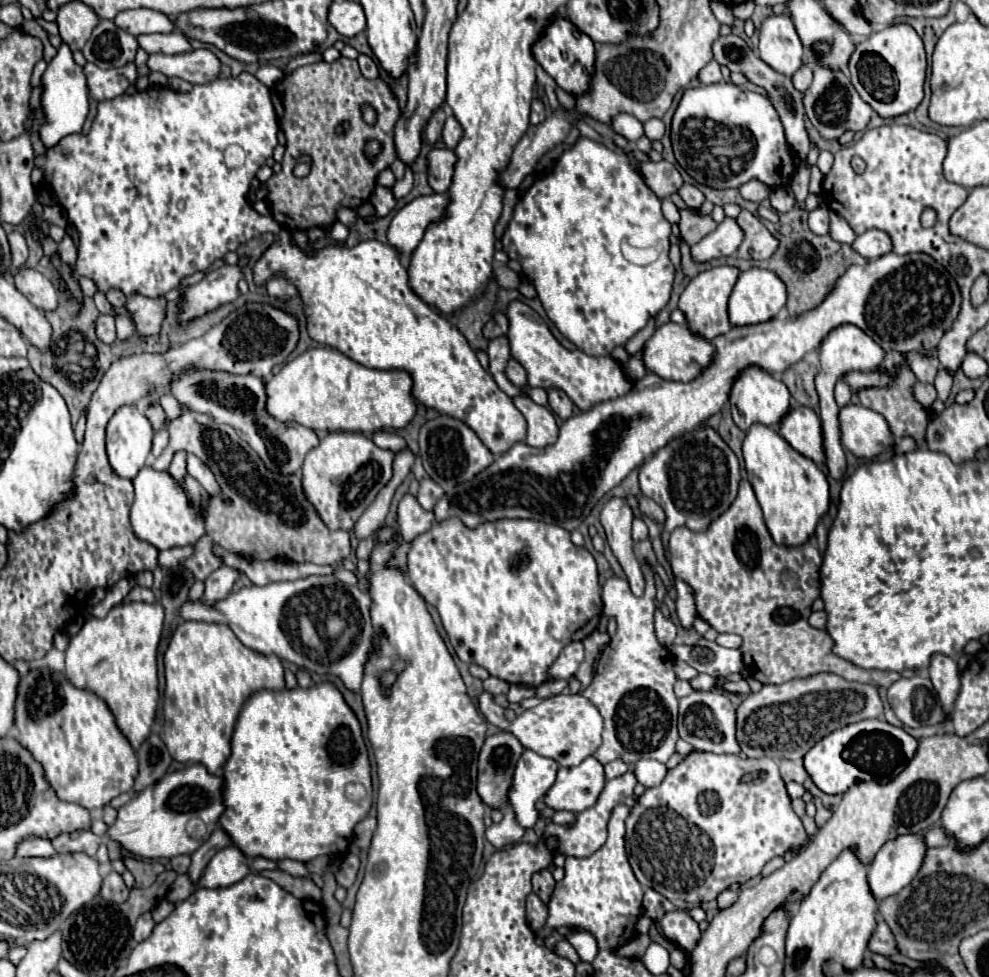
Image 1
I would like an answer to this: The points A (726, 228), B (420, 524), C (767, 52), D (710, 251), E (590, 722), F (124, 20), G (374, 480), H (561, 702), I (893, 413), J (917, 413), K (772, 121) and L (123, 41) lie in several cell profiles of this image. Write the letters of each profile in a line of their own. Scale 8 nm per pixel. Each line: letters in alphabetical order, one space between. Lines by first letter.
A D
B
C
E H
F
G
I J
K
L

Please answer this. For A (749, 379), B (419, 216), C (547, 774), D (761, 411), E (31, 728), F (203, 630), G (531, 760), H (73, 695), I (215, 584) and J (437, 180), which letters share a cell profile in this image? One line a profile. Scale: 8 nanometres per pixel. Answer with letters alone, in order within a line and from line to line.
A D
B
C G
E H
F
I
J

